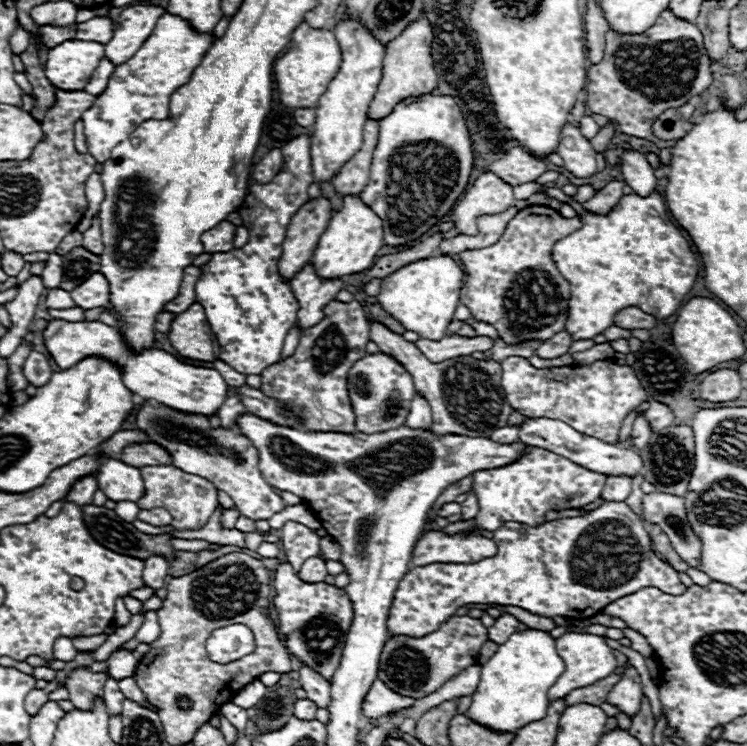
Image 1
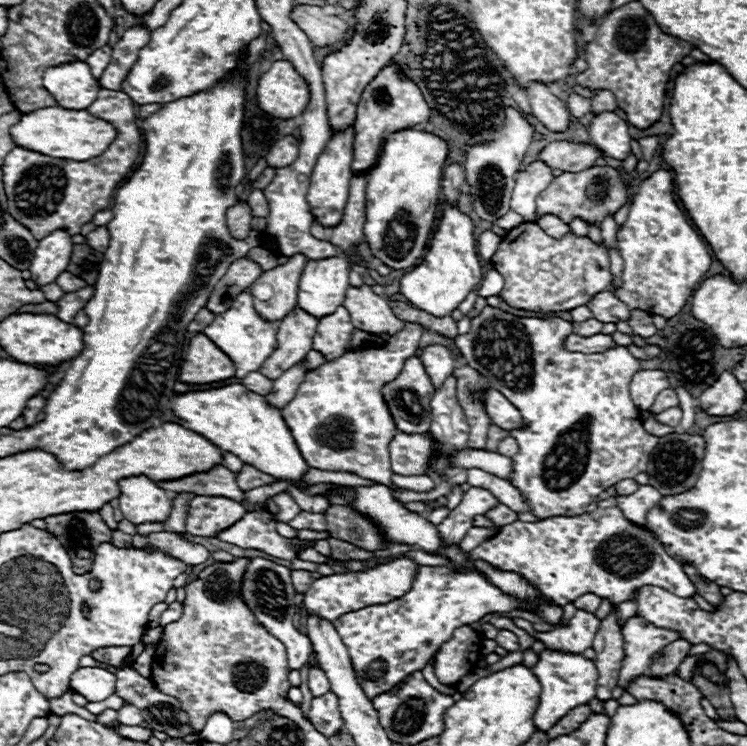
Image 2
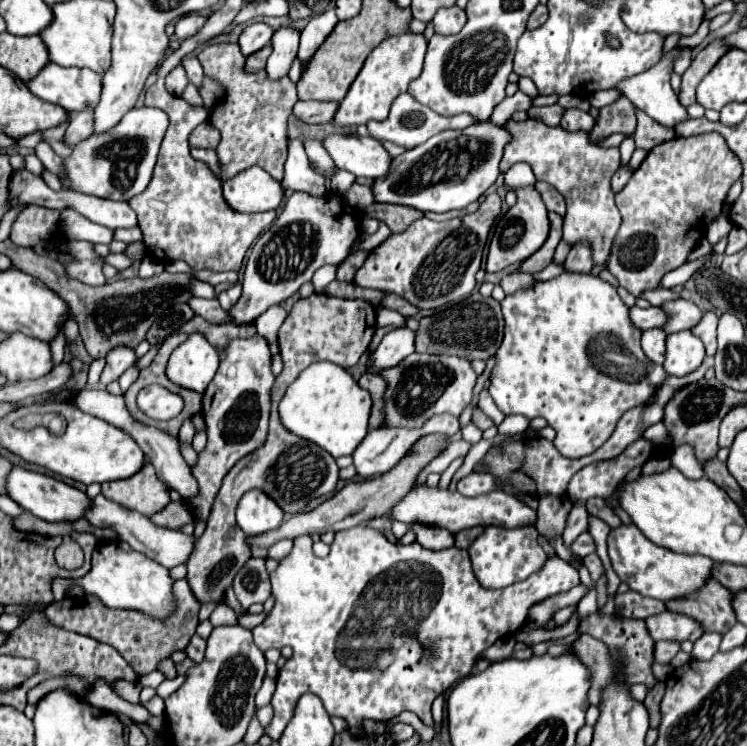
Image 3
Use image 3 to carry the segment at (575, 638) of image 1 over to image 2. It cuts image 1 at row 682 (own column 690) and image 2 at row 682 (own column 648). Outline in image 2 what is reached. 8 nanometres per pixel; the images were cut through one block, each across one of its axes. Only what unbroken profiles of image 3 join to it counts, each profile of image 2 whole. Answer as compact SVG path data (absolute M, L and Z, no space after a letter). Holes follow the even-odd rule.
M546 648L542 650L538 664L534 666L534 674L538 674L538 680L542 682L542 698L534 714L534 724L538 726L538 730L550 730L572 708L588 704L596 696L598 670L596 670L594 660L588 660L582 654Z

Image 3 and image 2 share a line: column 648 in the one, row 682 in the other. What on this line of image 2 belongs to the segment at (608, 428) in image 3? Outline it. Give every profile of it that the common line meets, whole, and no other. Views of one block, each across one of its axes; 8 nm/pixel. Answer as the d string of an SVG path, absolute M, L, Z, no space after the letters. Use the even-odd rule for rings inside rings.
M422 566L408 594L386 604L348 612L334 622L334 628L348 648L354 670L358 670L358 674L366 674L366 678L360 676L366 696L374 698L376 694L394 688L408 674L422 670L438 652L442 642L452 638L452 632L458 626L478 622L482 616L492 612L526 610L526 606L526 602L504 594L478 570Z

